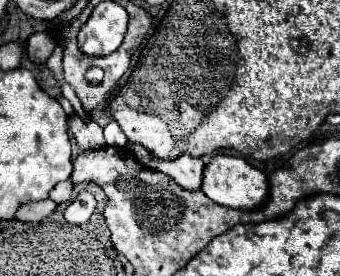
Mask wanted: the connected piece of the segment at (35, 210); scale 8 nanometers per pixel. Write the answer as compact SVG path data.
M50 198L40 200L40 202L28 202L28 204L18 208L16 220L22 220L22 222L40 222L48 214L52 214L54 208L56 208L56 202L52 202Z

